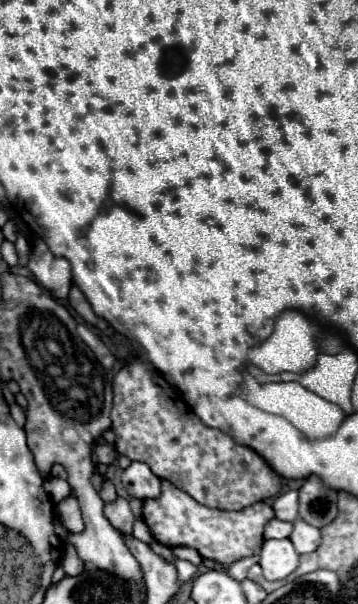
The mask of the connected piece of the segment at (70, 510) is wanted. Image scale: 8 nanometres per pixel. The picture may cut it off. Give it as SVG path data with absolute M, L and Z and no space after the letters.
M68 496L64 498L62 502L56 504L56 514L60 518L60 522L74 534L80 534L84 532L84 520L82 520L82 514L80 514L80 506L78 506L78 500L74 496Z

